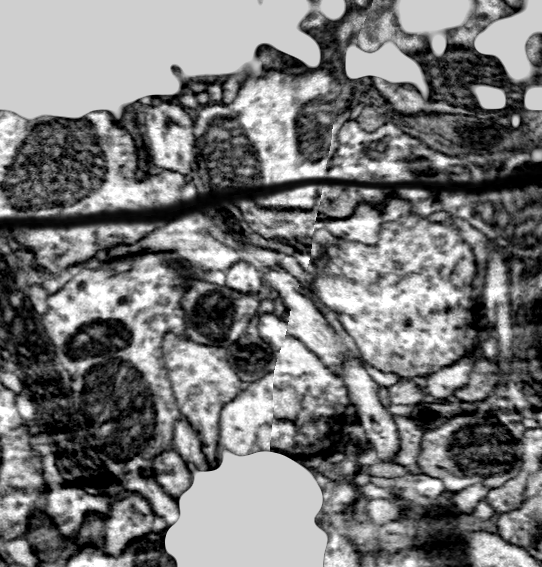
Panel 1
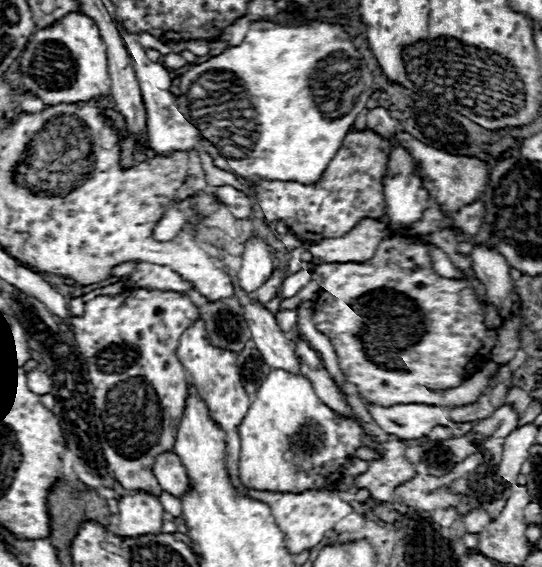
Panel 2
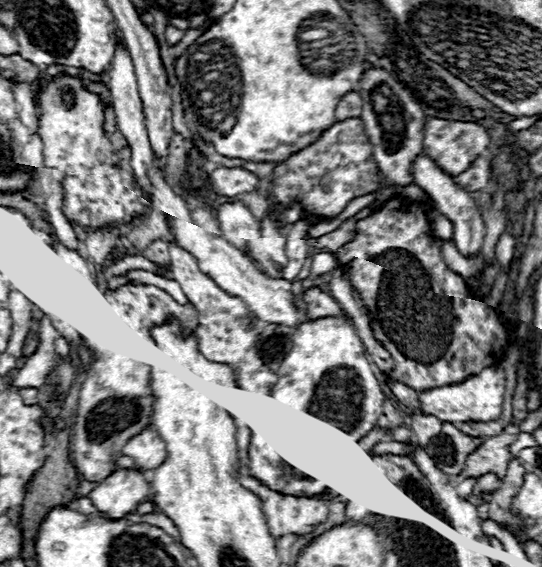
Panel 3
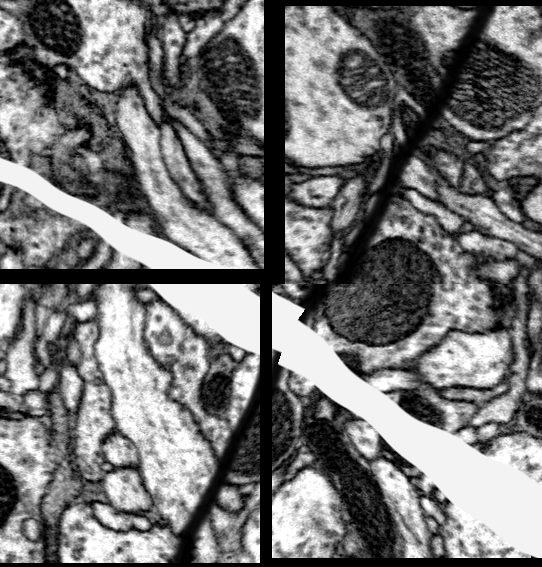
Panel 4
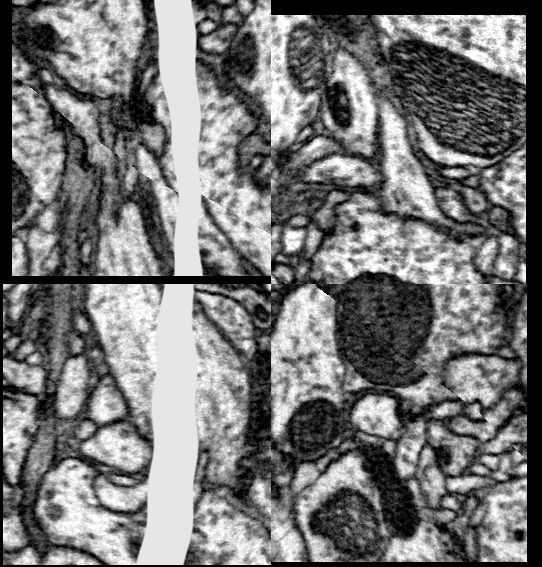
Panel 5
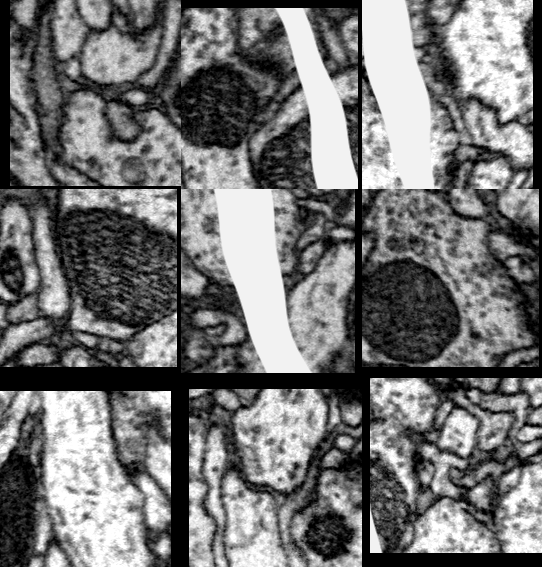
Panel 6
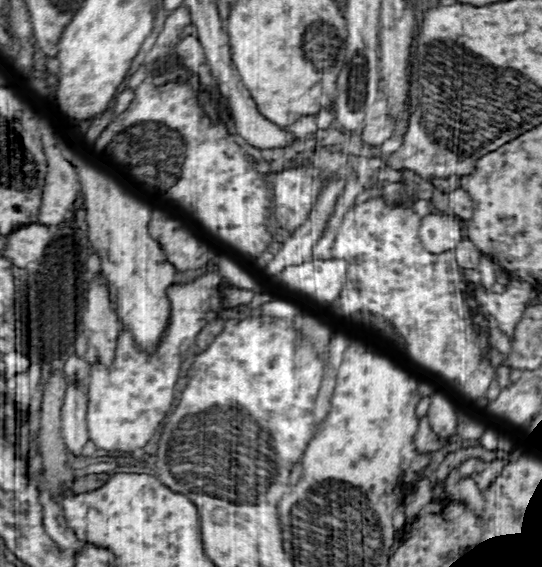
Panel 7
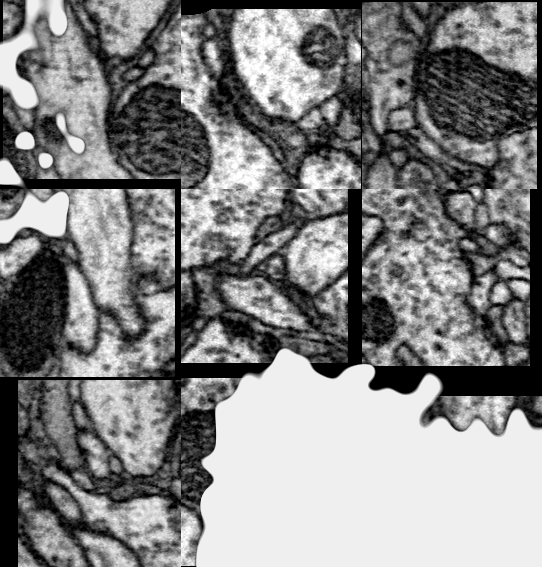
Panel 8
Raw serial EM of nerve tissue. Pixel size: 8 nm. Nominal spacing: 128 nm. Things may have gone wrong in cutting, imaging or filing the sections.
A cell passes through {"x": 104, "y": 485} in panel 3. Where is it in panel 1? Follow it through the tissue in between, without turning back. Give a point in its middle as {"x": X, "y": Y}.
{"x": 134, "y": 516}

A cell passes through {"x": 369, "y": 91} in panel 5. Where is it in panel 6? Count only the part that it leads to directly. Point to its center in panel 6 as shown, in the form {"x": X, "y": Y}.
{"x": 15, "y": 273}

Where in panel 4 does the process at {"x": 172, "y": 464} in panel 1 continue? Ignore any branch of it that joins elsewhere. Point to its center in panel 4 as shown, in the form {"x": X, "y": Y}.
{"x": 117, "y": 451}

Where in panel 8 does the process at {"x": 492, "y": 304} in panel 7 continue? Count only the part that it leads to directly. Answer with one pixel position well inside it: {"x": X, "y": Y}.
{"x": 514, "y": 320}

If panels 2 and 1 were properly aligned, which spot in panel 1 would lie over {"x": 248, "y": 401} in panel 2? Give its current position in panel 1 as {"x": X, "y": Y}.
{"x": 238, "y": 385}

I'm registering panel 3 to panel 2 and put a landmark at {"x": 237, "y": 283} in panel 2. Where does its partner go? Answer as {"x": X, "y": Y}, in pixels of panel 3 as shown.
{"x": 249, "y": 281}

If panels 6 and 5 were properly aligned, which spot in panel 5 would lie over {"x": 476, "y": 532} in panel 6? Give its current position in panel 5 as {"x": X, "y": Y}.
{"x": 452, "y": 557}

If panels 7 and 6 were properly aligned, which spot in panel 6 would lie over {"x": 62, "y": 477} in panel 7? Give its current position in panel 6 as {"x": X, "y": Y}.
{"x": 55, "y": 104}

